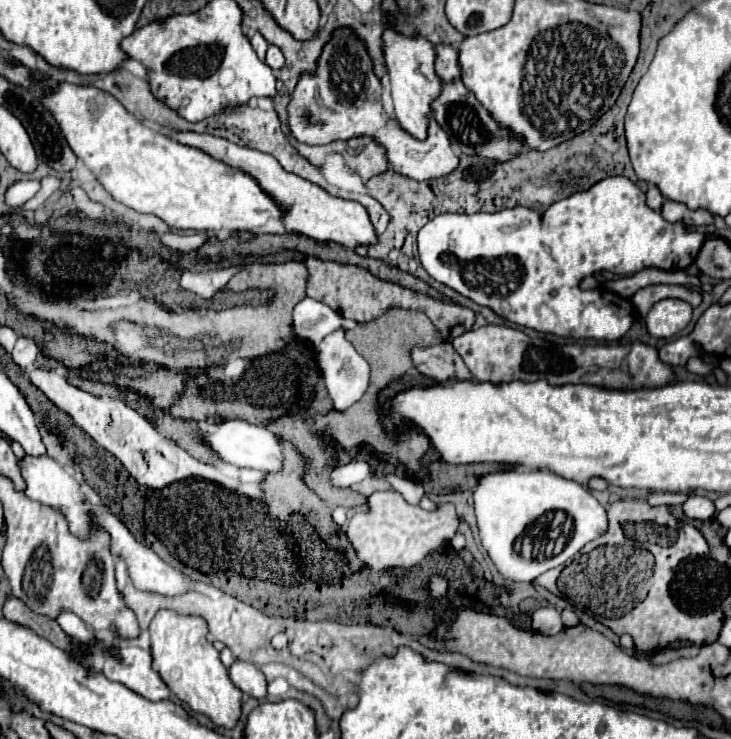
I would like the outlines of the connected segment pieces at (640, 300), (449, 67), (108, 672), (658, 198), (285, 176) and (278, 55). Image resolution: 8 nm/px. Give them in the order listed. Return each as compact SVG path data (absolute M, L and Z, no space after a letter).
M649 285L649 287L643 287L639 289L631 303L635 305L639 317L645 317L649 313L649 309L661 301L661 299L669 299L669 297L675 297L675 299L683 299L687 303L691 303L693 307L697 307L701 303L701 295L689 287L683 287L683 285Z
M437 45L437 61L435 61L437 75L451 83L451 79L461 79L461 67L459 67L459 53L451 45Z
M148 627L141 629L135 639L127 640L119 647L119 663L115 659L105 659L103 675L111 681L123 683L131 691L143 695L151 701L169 699L171 691L161 681L159 673L151 667L151 642Z
M651 185L649 191L647 191L647 205L651 209L655 209L655 211L659 211L661 205L663 205L663 195L661 195L661 191L655 185Z
M173 131L171 137L183 145L189 145L189 147L209 153L213 159L219 159L231 167L237 167L237 169L253 175L259 181L261 189L267 191L287 211L281 221L289 233L301 233L301 235L307 235L317 241L335 241L349 249L355 249L357 245L375 245L379 241L377 231L369 219L369 213L365 211L365 207L361 203L333 197L327 191L323 191L319 185L313 185L299 175L291 175L291 173L283 171L283 167L279 167L275 157L259 153L259 151L251 151L249 147L239 147L227 139L219 139L219 137L207 135L207 133Z
M269 45L265 63L267 63L267 65L269 65L271 69L273 69L273 71L281 69L281 67L283 67L283 63L285 63L285 59L283 59L283 53L281 53L281 49L279 49L279 47L275 47L275 45Z

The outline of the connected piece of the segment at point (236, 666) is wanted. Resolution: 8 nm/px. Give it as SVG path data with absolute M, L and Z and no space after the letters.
M235 659L227 671L229 671L229 679L233 681L233 685L239 687L243 693L257 697L257 699L263 699L267 695L267 681L257 665Z

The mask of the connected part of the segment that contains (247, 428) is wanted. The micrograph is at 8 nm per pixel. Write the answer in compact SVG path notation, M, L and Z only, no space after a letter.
M219 419L215 425L209 425L207 429L203 429L201 437L207 441L213 453L225 463L231 463L235 467L259 469L263 473L281 469L281 443L279 443L281 437L277 437L265 427L251 425L239 419Z

